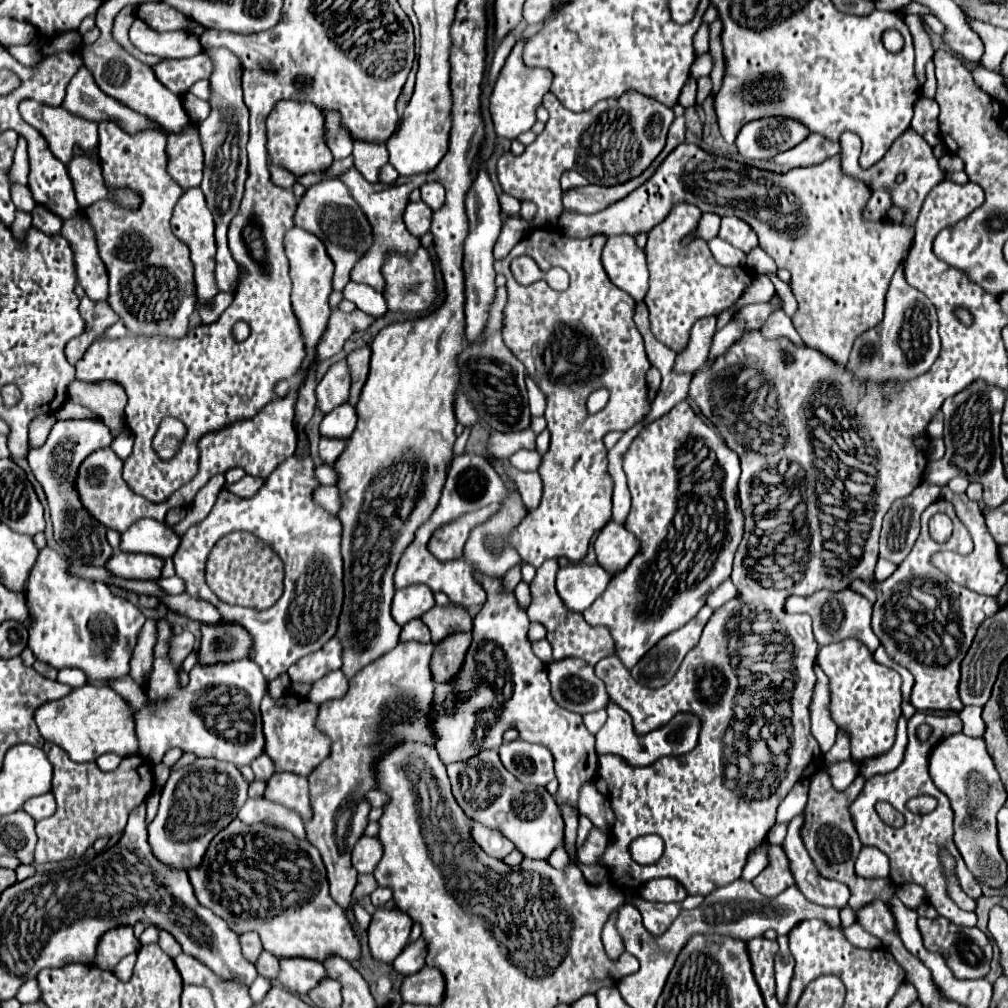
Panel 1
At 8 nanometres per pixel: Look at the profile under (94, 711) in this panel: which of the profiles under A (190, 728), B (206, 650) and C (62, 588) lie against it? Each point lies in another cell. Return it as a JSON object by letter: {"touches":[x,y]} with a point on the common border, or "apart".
{"A":{"touches":[135,732]},"B":"apart","C":{"touches":[96,683]}}

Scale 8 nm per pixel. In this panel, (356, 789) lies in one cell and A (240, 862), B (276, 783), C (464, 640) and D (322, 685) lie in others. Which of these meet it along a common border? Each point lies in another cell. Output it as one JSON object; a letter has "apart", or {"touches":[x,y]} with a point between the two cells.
{"A":{"touches":[326,873]},"B":{"touches":[309,799]},"C":{"touches":[430,665]},"D":{"touches":[337,697]}}

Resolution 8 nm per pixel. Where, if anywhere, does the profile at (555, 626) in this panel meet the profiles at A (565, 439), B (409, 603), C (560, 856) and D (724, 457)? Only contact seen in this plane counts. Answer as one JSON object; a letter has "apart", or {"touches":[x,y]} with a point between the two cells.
{"A":{"touches":[546,561]},"B":"apart","C":"apart","D":{"touches":[602,625]}}

